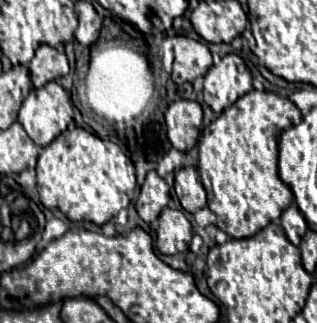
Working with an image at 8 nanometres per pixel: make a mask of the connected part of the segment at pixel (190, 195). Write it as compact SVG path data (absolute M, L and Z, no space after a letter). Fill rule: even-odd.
M181 167L175 173L174 190L183 209L189 213L197 213L207 205L207 193L195 167Z

